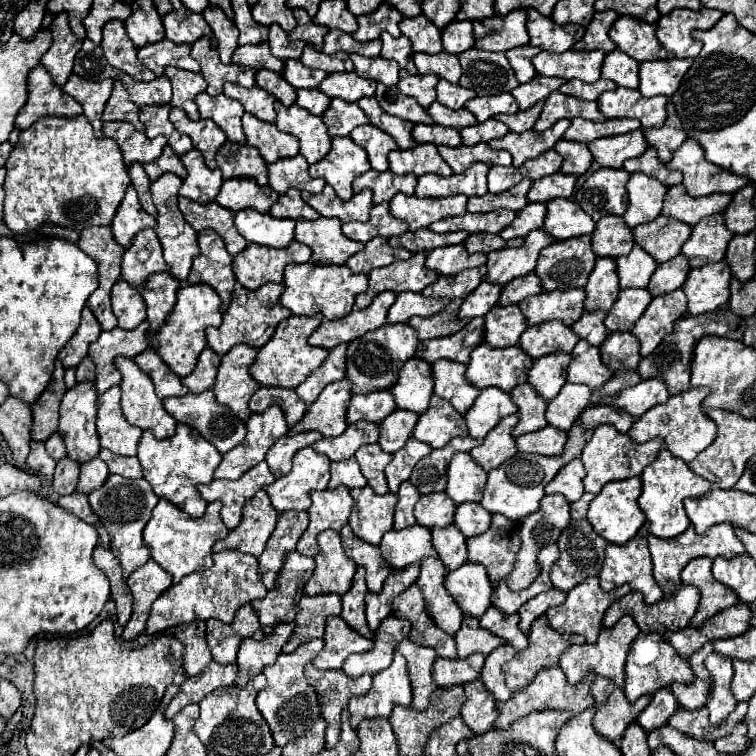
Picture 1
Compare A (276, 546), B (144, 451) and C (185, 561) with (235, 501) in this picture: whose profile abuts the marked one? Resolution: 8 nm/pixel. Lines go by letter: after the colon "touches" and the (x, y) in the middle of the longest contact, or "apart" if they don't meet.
A: apart
B: touches (200, 492)
C: touches (220, 512)

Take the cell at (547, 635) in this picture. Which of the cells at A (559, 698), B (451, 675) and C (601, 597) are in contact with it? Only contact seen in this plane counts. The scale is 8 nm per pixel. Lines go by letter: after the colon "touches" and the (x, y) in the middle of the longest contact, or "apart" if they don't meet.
A: touches (534, 677)
B: apart
C: touches (563, 633)

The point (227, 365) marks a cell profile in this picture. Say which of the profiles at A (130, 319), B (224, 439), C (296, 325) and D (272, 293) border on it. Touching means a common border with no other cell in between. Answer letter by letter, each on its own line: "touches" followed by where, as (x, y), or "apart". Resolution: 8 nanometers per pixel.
A: apart
B: touches (227, 406)
C: touches (250, 372)
D: touches (240, 343)

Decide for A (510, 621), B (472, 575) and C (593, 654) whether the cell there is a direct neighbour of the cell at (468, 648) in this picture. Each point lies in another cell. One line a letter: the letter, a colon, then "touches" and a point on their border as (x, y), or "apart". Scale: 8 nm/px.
A: touches (490, 632)
B: touches (471, 615)
C: apart

